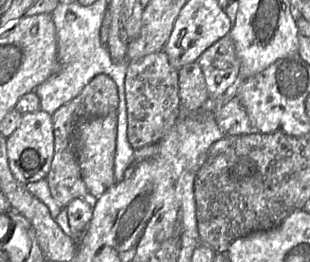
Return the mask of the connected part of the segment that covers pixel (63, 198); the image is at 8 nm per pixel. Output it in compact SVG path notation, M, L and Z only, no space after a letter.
M106 74L92 78L75 98L59 107L51 116L54 134L54 155L49 172L46 176L48 186L54 200L65 208L73 199L91 199L82 179L81 170L75 150L75 134L78 126L85 120L94 117L104 117L117 113L119 104L116 83Z

